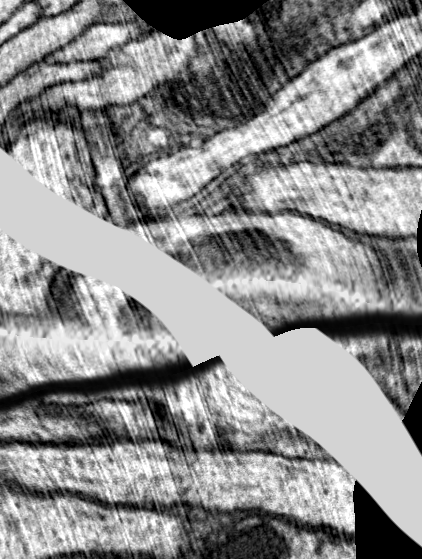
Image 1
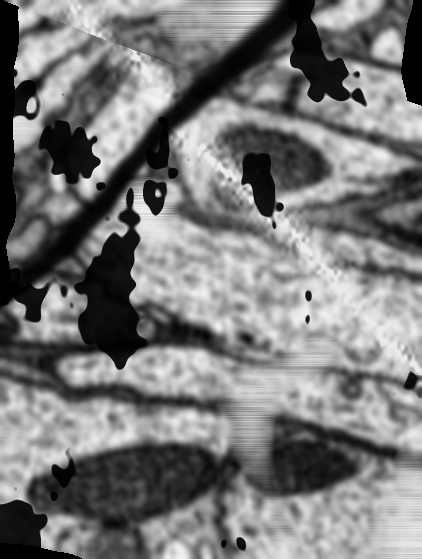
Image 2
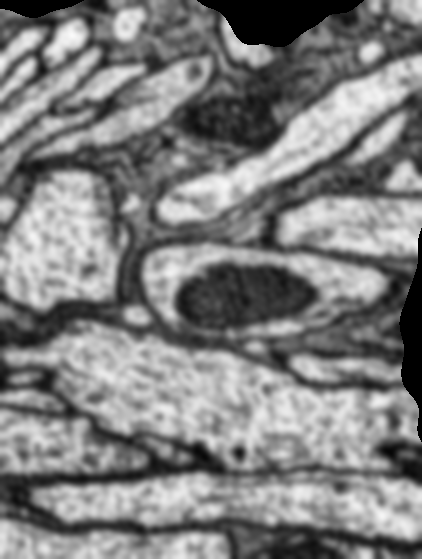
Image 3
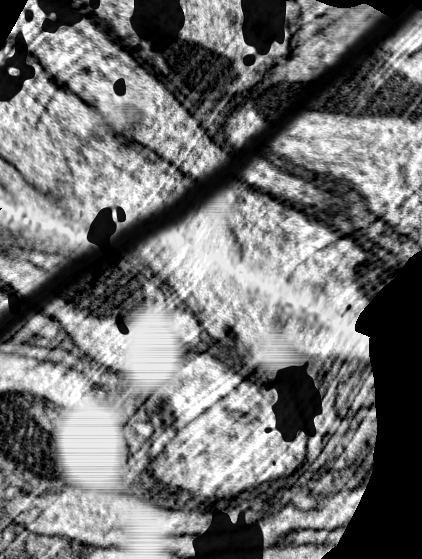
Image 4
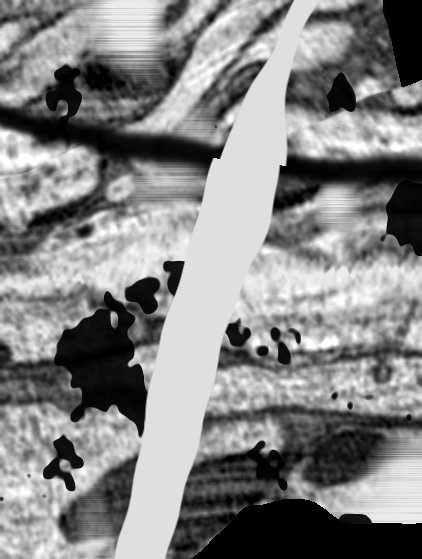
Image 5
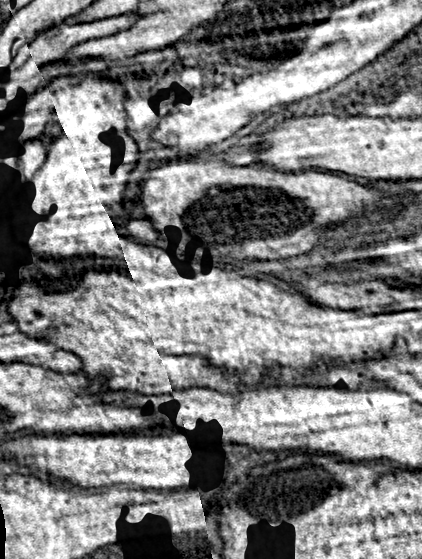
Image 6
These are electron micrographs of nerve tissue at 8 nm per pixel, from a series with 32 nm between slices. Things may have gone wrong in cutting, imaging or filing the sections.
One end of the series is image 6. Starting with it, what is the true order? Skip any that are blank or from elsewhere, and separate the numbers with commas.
6, 1, 3, 2, 5, 4

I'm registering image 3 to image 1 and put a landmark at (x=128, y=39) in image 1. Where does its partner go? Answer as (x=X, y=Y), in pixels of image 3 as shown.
(x=146, y=72)

